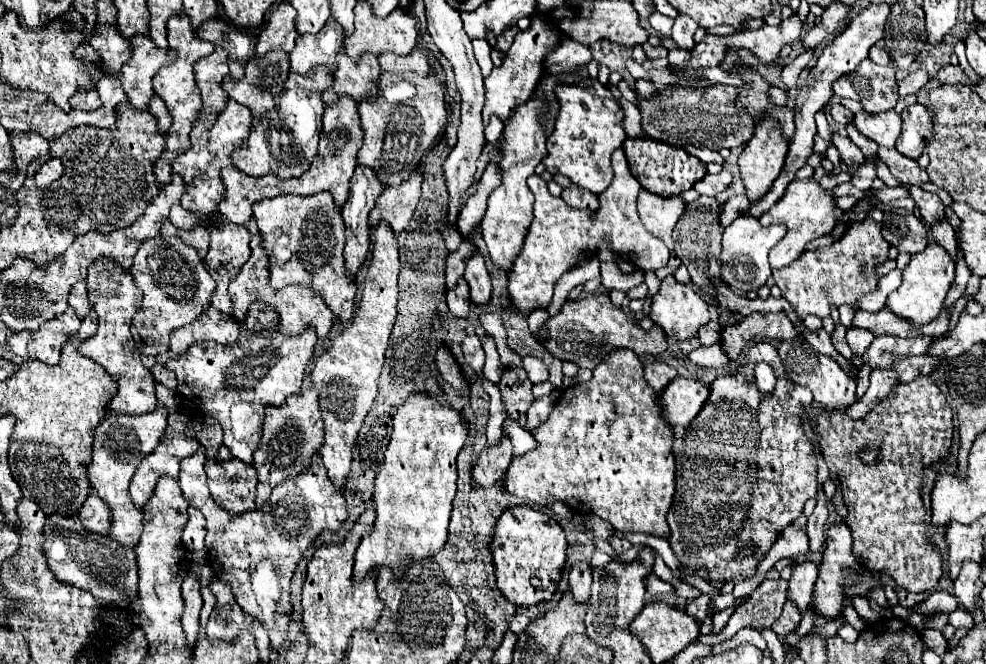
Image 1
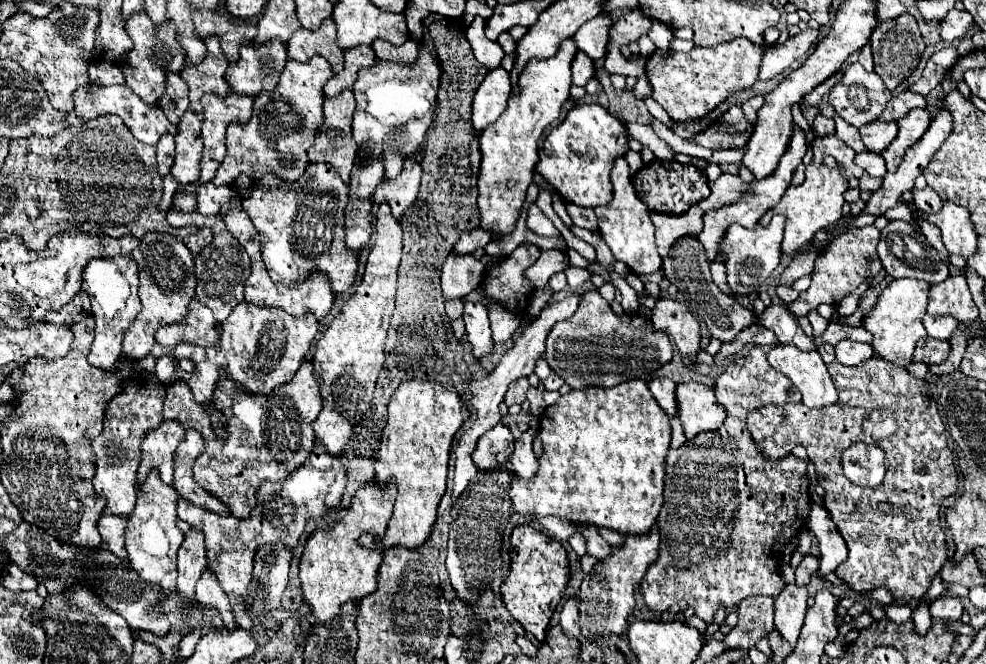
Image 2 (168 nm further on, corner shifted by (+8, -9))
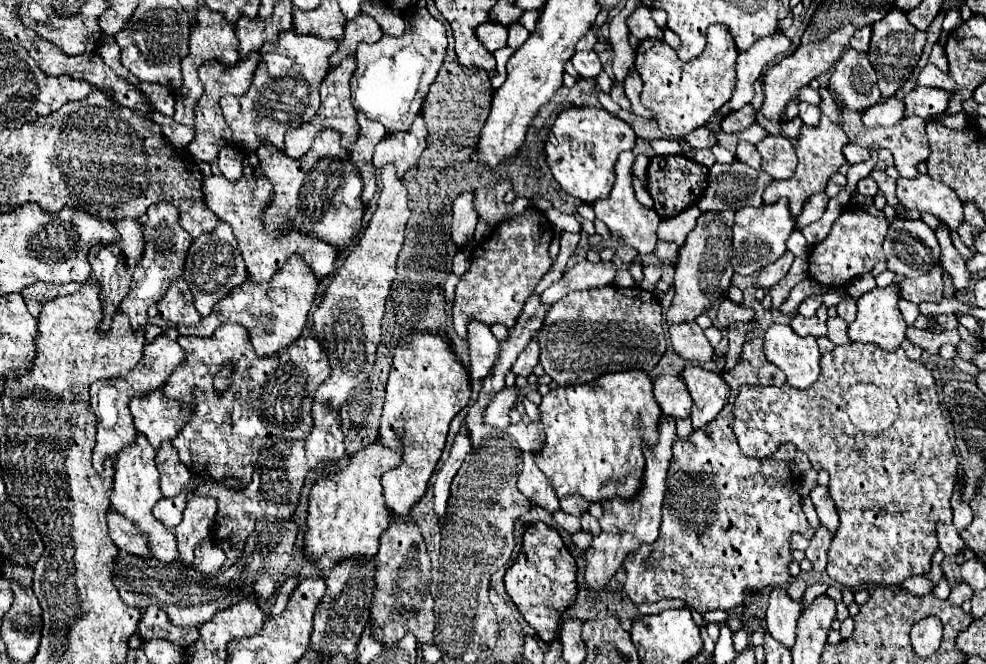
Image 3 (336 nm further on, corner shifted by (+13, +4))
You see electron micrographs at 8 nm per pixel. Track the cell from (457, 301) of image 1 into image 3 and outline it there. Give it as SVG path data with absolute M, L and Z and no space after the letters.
M463 192L453 202L453 228L451 236L457 246L463 246L473 238L477 226L477 212L473 208L473 192Z

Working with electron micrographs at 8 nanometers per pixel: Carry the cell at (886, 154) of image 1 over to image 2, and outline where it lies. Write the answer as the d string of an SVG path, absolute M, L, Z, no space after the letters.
M870 151L858 153L856 159L854 159L854 163L860 165L864 171L868 171L872 177L884 177L888 173L884 157L878 155L878 153L870 153Z

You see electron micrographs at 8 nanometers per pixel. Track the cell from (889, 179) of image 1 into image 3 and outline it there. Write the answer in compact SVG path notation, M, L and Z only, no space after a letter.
M821 116L821 122L817 126L801 126L801 134L797 138L797 156L799 156L799 166L795 170L795 174L787 180L773 180L769 184L769 188L763 192L763 202L765 204L773 204L777 202L781 196L789 198L789 208L793 216L799 216L803 210L803 202L815 194L815 192L823 192L827 180L839 170L841 164L845 164L845 156L841 152L841 148L849 144L849 138L845 136L843 128L835 122L831 122L827 116Z

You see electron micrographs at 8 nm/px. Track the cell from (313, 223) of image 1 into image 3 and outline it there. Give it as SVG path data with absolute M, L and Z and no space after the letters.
M321 130L309 152L297 160L285 156L279 148L273 148L273 144L259 144L255 152L261 170L275 186L273 202L263 212L265 230L279 232L289 226L345 250L361 228L365 206L361 202L363 180L349 160L349 152L341 146L341 134Z

